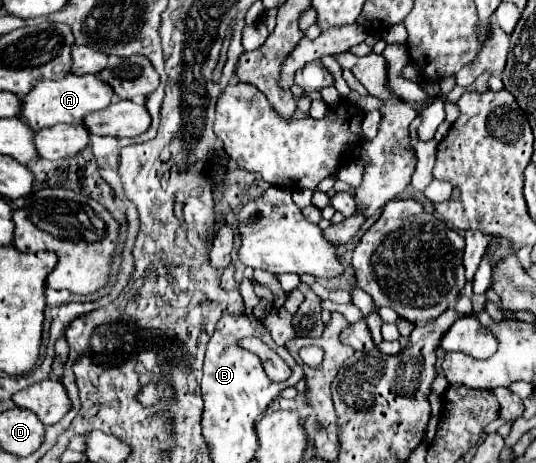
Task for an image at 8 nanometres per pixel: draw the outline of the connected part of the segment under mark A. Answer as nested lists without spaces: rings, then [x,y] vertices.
[[[64,76],[58,80],[40,80],[24,98],[22,98],[22,110],[20,110],[20,120],[26,122],[34,132],[56,126],[62,122],[68,124],[80,124],[86,114],[104,110],[112,102],[112,88],[108,84],[100,82],[98,76]]]

